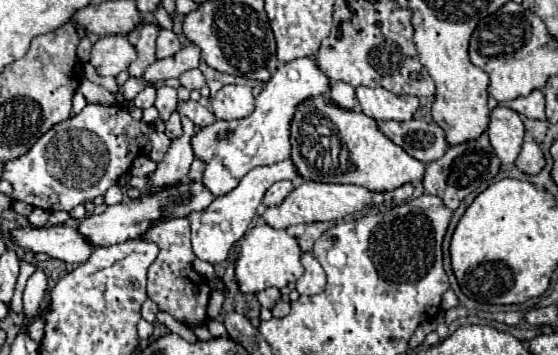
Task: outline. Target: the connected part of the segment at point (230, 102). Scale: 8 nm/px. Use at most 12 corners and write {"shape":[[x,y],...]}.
{"shape":[[230,84],[212,98],[220,120],[246,118],[254,110],[250,86]]}

